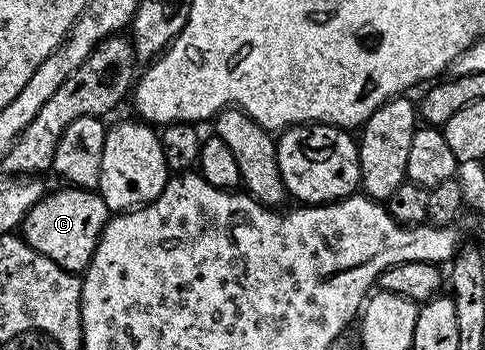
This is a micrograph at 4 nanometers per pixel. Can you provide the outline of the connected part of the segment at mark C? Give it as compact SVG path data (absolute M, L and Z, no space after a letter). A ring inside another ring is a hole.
M62 188L43 193L42 199L24 216L20 237L36 252L48 256L60 268L71 272L85 271L96 252L96 244L106 227L112 211L106 207L97 190Z

